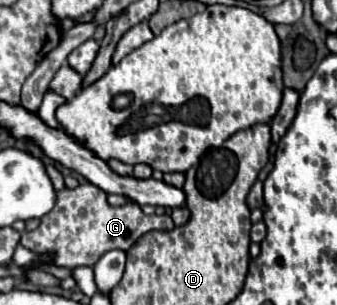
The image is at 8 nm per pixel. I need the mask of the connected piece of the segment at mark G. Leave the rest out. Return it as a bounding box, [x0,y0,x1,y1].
[22,182,174,268]

